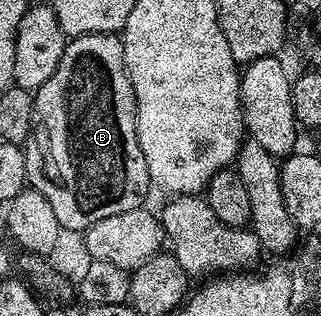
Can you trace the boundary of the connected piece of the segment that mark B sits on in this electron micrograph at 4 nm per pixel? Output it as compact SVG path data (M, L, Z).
M96 32L74 36L66 43L55 74L33 92L31 130L23 147L28 187L47 198L66 233L84 233L103 218L135 210L146 203L151 181L143 150L139 150L137 99L125 69L120 35Z

